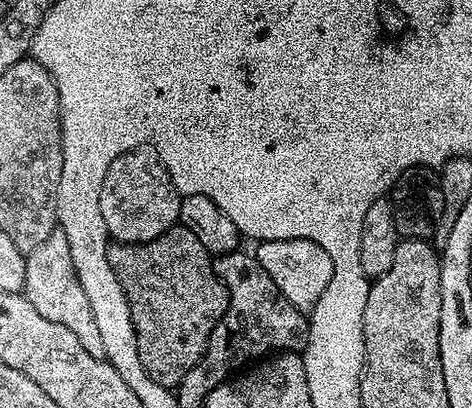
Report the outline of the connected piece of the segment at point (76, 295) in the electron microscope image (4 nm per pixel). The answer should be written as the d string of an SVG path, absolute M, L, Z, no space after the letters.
M55 230L44 243L27 255L22 294L26 295L29 305L41 313L41 317L57 325L65 325L65 329L75 334L77 341L81 341L81 345L92 357L107 358L105 341L101 341L101 333L97 333L97 321L93 321L89 297L85 297L85 289L81 289L81 281L69 253L69 241L65 241L62 231Z

